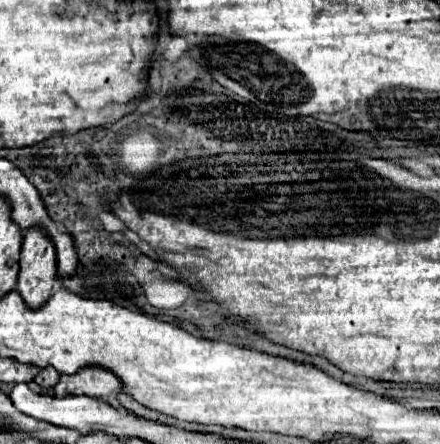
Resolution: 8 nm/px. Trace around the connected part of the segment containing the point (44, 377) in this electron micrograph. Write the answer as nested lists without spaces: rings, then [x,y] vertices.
[[[46,367],[46,369],[42,369],[38,375],[36,375],[36,383],[42,387],[42,389],[52,389],[56,383],[58,383],[58,373],[56,373],[56,369],[54,367]]]

